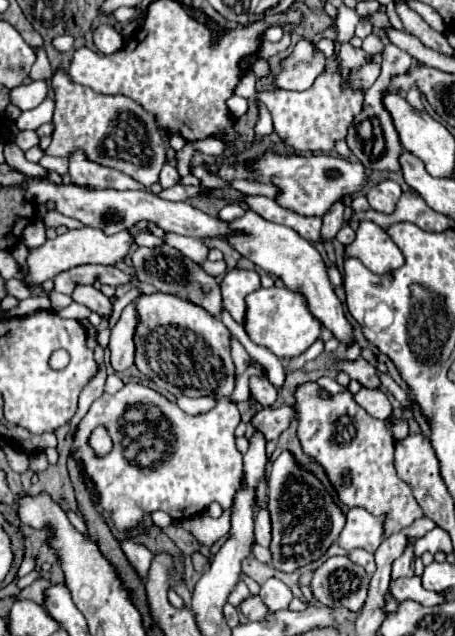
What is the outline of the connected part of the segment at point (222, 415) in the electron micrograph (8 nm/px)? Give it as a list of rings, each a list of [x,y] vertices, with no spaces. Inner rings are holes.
[[[127,382],[117,394],[103,394],[91,404],[89,412],[79,422],[71,454],[83,462],[85,474],[93,480],[95,490],[99,492],[99,506],[111,514],[117,530],[133,530],[141,526],[143,518],[153,514],[155,510],[163,510],[177,520],[187,520],[195,514],[201,514],[211,502],[219,502],[223,510],[231,506],[233,494],[243,474],[241,452],[235,446],[233,434],[239,422],[239,410],[227,398],[217,398],[217,406],[205,414],[189,416],[159,392],[139,382]],[[141,402],[153,402],[169,418],[175,434],[173,452],[167,460],[154,468],[133,466],[133,462],[123,456],[125,446],[123,434],[119,432],[119,418],[129,406]],[[97,426],[105,426],[113,440],[113,450],[105,456],[93,454],[93,448],[89,446],[89,434]]]

